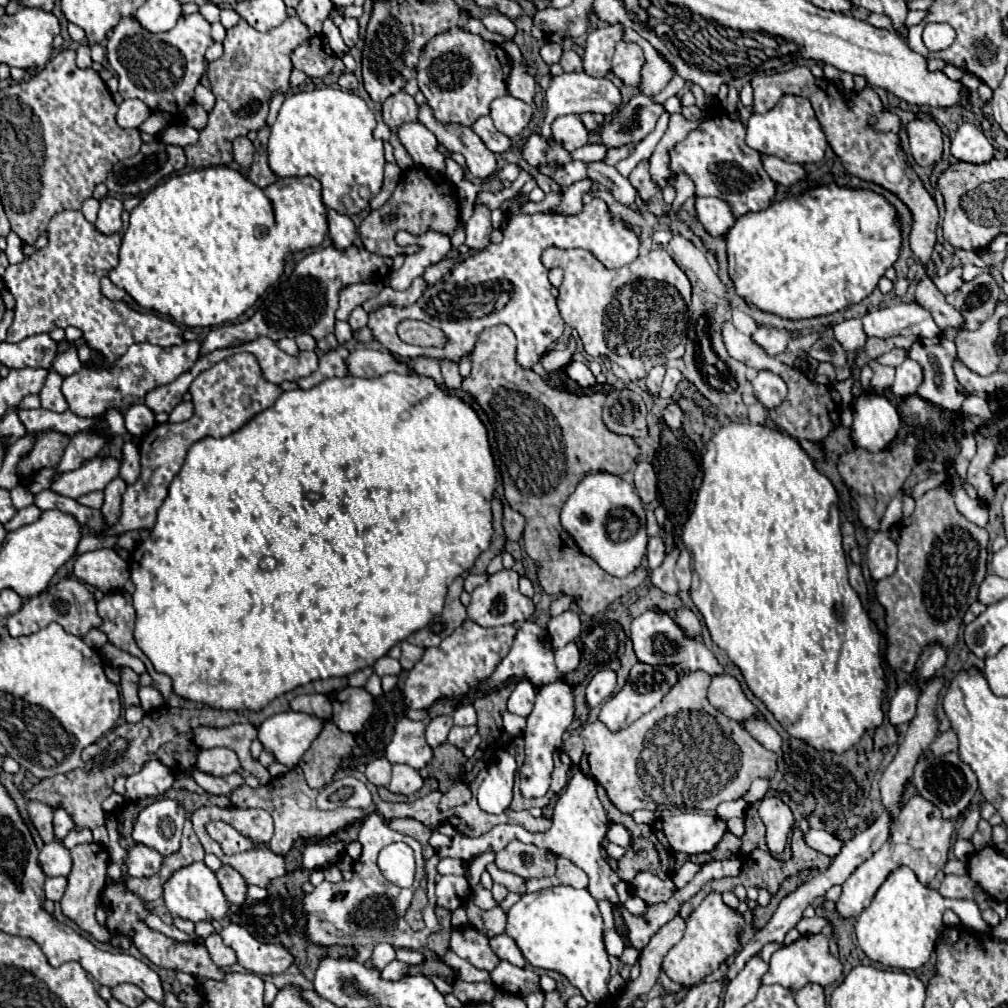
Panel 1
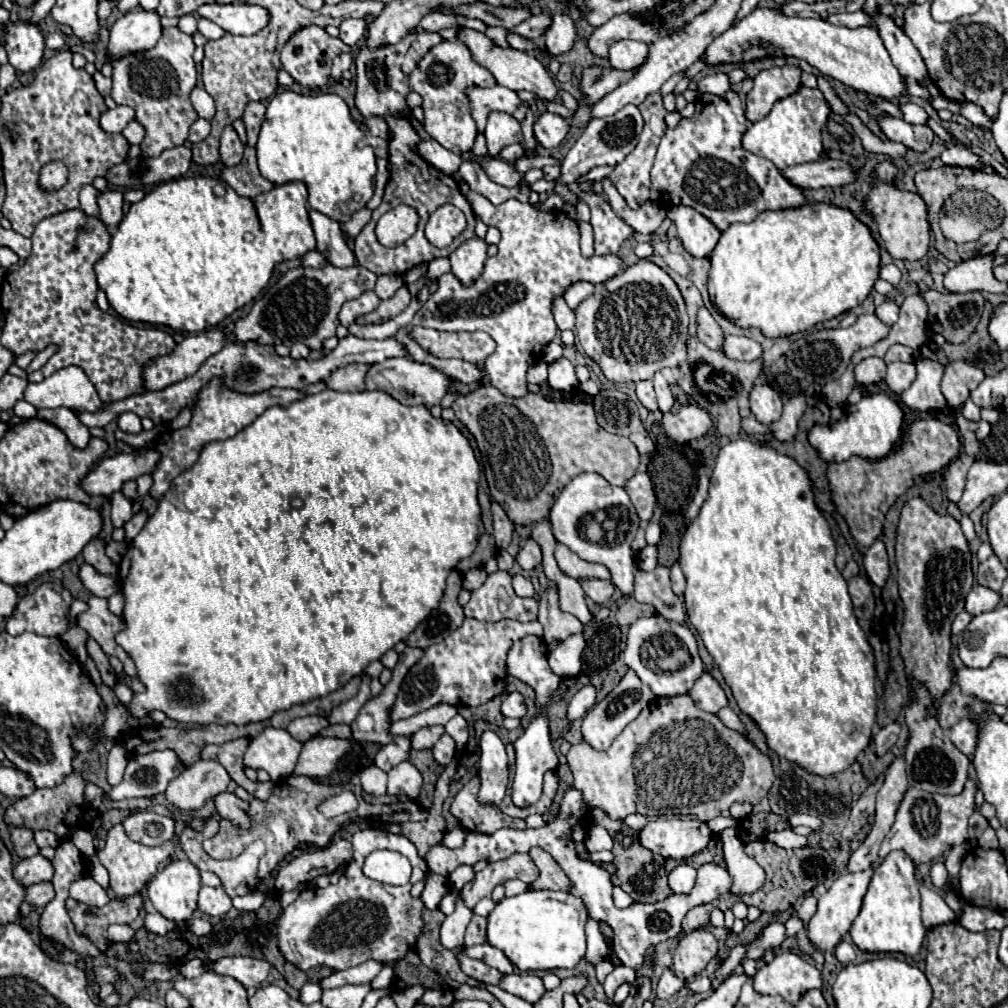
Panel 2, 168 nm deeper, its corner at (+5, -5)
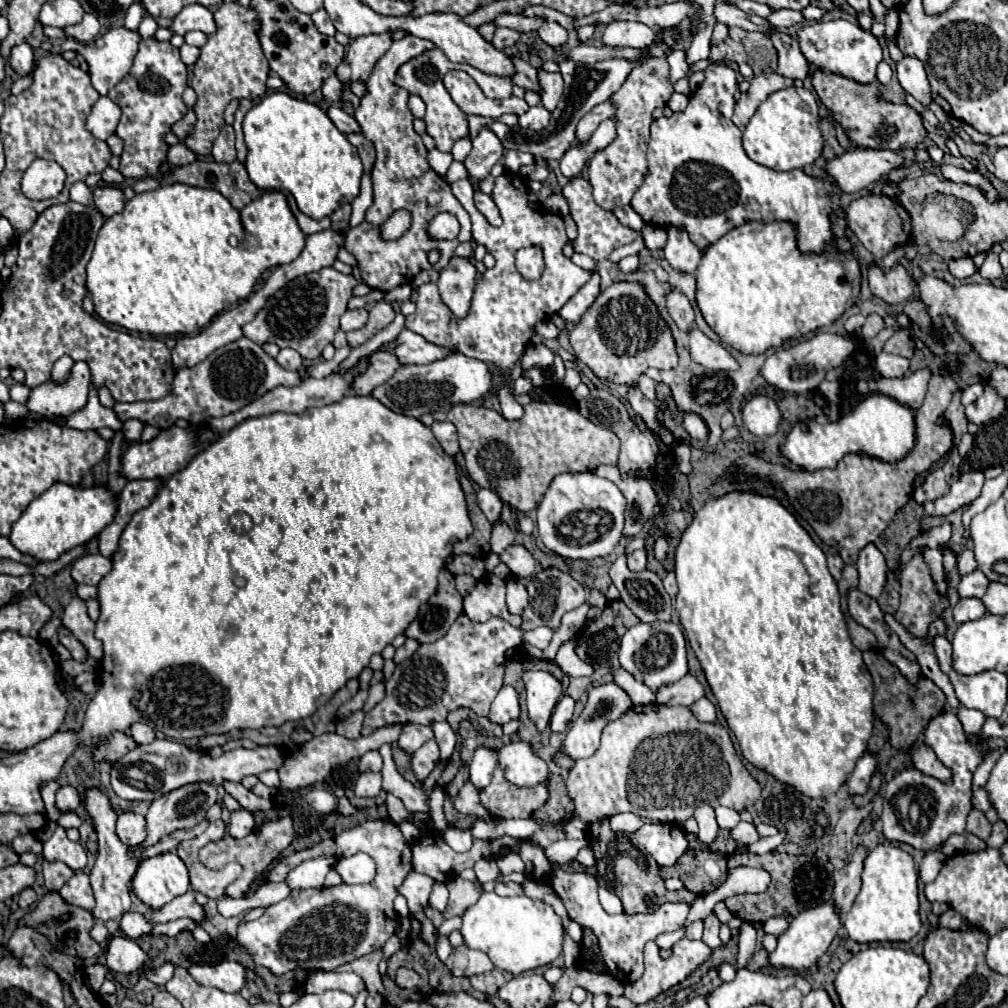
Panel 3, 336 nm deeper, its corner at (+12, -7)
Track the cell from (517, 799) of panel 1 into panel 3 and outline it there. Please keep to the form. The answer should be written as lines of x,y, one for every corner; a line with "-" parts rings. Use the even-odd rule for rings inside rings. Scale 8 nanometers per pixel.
500,768
494,770
492,782
480,790
480,802
492,818
528,818
528,788
506,782

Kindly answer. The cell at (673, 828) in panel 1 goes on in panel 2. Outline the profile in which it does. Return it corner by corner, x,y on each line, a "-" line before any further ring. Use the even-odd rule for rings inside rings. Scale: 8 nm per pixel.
671,814
650,819
639,838
645,848
663,858
685,860
703,852
713,840
713,832
695,816

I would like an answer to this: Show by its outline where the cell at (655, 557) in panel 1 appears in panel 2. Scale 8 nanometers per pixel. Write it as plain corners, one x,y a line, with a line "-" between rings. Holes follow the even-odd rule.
645,546
639,554
637,554
637,566
645,572
653,570
657,566
657,546

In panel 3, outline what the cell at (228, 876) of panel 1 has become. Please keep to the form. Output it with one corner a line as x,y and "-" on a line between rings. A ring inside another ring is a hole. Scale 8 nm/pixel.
188,890
182,896
176,896
172,902
168,902
168,906
162,906
160,910
150,910
150,914
146,916
146,920
150,924
170,922
170,920
178,920
178,918
192,918
196,922
200,922
204,918
202,906
194,902
194,890

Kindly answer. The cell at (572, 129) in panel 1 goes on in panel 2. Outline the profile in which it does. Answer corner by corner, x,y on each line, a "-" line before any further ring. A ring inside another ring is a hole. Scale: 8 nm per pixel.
545,112
535,120
535,138
543,148
557,148
569,132
569,122
559,114

